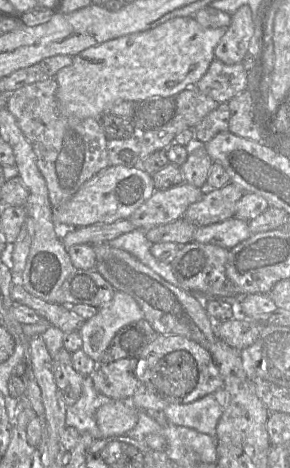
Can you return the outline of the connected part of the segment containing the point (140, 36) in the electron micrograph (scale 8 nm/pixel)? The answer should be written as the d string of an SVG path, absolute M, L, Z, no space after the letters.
M193 16L172 18L155 28L128 34L89 47L73 58L73 63L58 71L56 98L65 115L97 118L110 113L111 107L123 100L143 102L153 98L175 97L183 90L195 86L215 59L214 50L226 28L205 28Z

